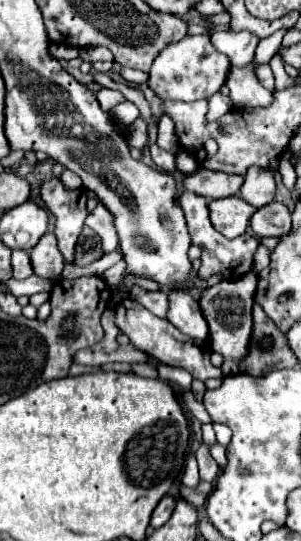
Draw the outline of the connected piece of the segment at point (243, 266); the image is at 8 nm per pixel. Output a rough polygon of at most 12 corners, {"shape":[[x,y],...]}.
{"shape":[[184,191],[178,199],[192,245],[202,249],[200,279],[238,279],[252,271],[260,241],[226,239],[208,203]]}

